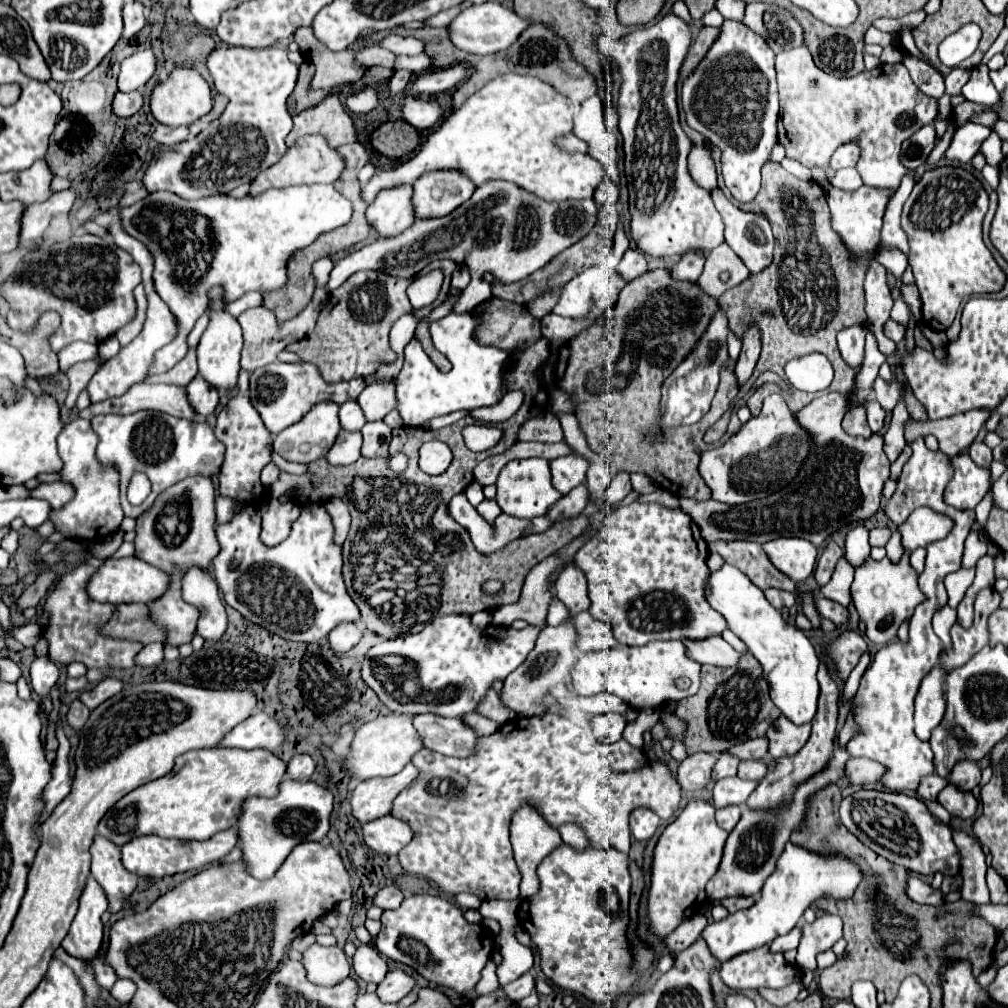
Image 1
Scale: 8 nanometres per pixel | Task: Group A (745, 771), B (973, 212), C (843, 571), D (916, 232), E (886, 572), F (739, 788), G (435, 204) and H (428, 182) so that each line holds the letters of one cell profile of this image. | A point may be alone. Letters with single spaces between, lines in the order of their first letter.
A
B D
C
E
F
G H

